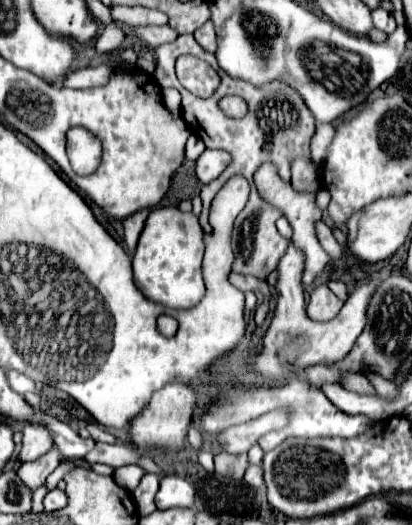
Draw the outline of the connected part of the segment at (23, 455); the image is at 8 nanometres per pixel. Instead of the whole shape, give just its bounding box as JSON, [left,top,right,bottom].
[18,426,52,462]

